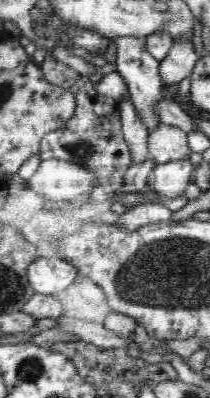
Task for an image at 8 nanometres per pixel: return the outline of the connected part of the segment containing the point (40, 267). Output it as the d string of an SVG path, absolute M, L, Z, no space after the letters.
M44 257L31 263L27 273L32 289L42 295L56 295L68 288L79 275L78 269L68 261Z

